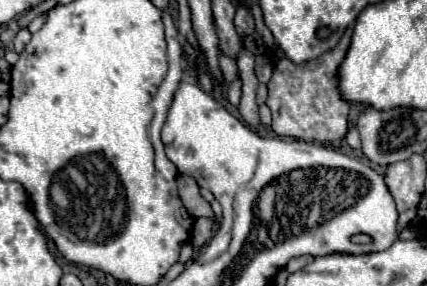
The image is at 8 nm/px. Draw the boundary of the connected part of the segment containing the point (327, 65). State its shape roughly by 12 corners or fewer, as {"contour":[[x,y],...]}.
{"contour":[[352,30],[304,66],[284,54],[266,102],[272,130],[318,146],[346,136],[338,68]]}

